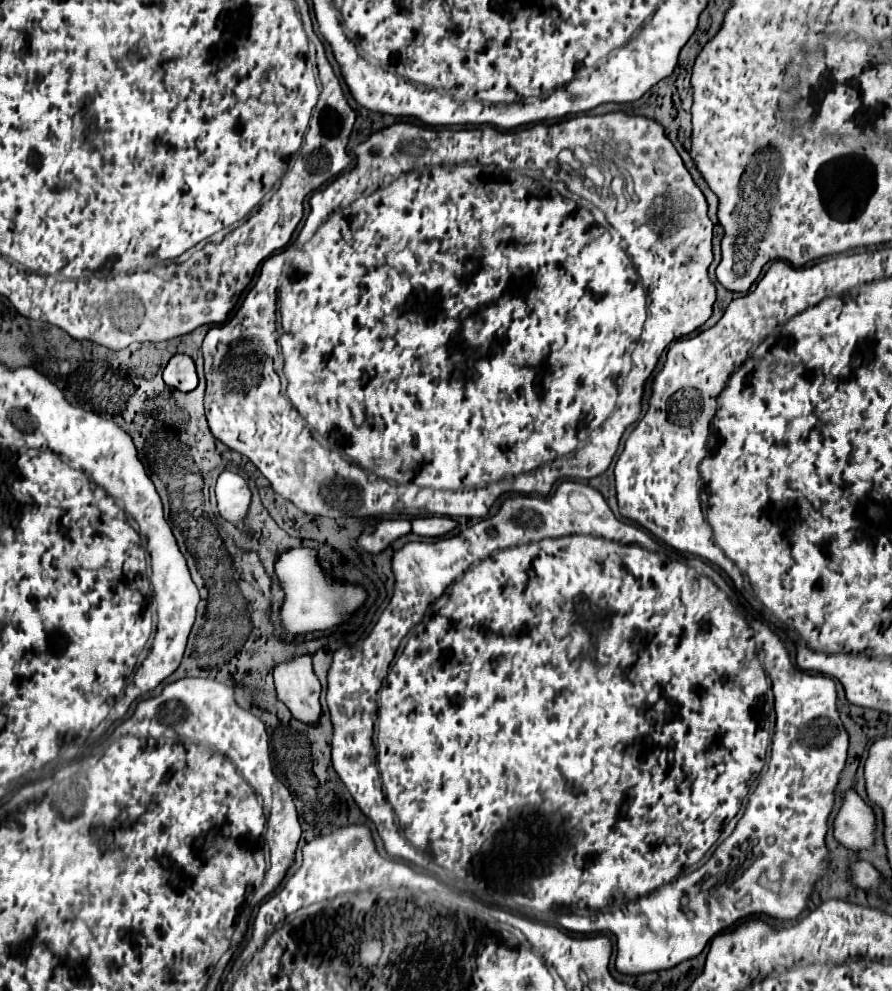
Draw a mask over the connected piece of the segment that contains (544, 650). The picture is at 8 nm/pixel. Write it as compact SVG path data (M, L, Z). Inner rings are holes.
M563 480L551 497L507 499L495 517L479 521L477 525L461 531L457 537L439 539L439 541L407 543L403 549L399 549L393 555L393 573L395 573L395 593L387 609L379 617L377 625L373 627L371 635L357 647L337 649L333 655L329 677L327 677L329 681L327 703L331 711L331 721L335 725L333 767L339 773L345 787L349 789L355 803L359 805L359 809L363 811L363 815L367 815L375 823L379 837L385 843L385 851L391 857L401 857L425 869L429 869L433 865L431 859L435 859L435 867L439 865L447 871L469 871L469 873L451 873L451 875L463 881L471 891L479 891L481 895L491 895L493 903L507 905L509 909L519 911L519 913L535 913L535 911L573 913L573 915L559 917L558 926L576 933L589 934L599 933L599 931L613 933L619 939L617 963L615 963L617 971L629 973L629 975L671 969L687 959L697 957L717 933L731 927L741 917L767 915L777 921L789 921L789 919L795 919L807 907L807 897L811 893L813 883L819 879L819 875L827 871L827 849L825 849L827 817L835 801L833 791L835 791L839 773L845 767L847 745L849 745L847 731L839 719L837 705L835 705L837 701L835 683L829 677L809 675L797 669L791 663L789 653L783 647L783 643L765 625L761 625L759 631L755 631L755 639L763 643L763 651L765 651L765 659L761 663L759 651L753 639L753 629L735 611L727 595L703 571L689 565L675 549L663 543L657 543L643 529L637 529L635 525L629 525L629 523L621 523L613 515L607 501L601 497L597 489L580 481ZM643 547L651 547L657 551L649 551ZM599 613L601 615L605 613L605 629L603 625L601 629L597 629L595 625L595 619ZM407 633L409 633L407 645L403 653L393 661L395 651L399 649L399 643ZM765 671L771 679L771 687L775 695L773 737L761 719L763 699L765 699L765 693L769 691L769 681L767 681ZM375 719L379 725L377 751L371 739ZM767 747L769 747L769 767L765 773L761 773L765 765ZM757 777L759 777L757 787L749 795L749 803L745 807L743 817L737 821L735 831L713 851L711 859L705 865L701 865L697 871L689 875L683 875L683 869L689 865L695 865L709 851L709 847L719 839L723 825L729 823L729 819L737 815L741 801L747 797L749 779L757 779ZM579 909L587 913L576 914Z

